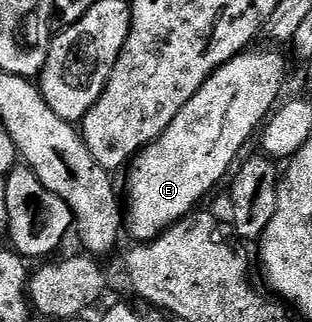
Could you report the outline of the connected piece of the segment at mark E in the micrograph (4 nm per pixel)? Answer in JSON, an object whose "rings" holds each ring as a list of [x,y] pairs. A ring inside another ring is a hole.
{"rings":[[[274,48],[259,49],[256,53],[252,51],[244,51],[238,53],[229,63],[225,63],[213,75],[209,75],[209,79],[197,91],[197,95],[193,95],[193,99],[189,99],[189,103],[185,103],[185,107],[181,107],[181,111],[177,111],[177,119],[173,119],[173,123],[169,123],[169,127],[160,135],[160,137],[152,143],[146,145],[140,153],[136,153],[133,160],[130,162],[127,173],[127,197],[125,193],[125,229],[129,234],[135,236],[136,242],[142,243],[145,241],[157,240],[170,225],[176,225],[182,217],[187,216],[196,208],[195,205],[223,176],[232,172],[233,166],[236,164],[235,156],[242,151],[247,145],[247,140],[251,136],[256,136],[257,130],[268,120],[269,114],[276,108],[277,102],[280,100],[279,92],[283,89],[283,84],[287,81],[287,61],[279,53],[274,53]]]}

